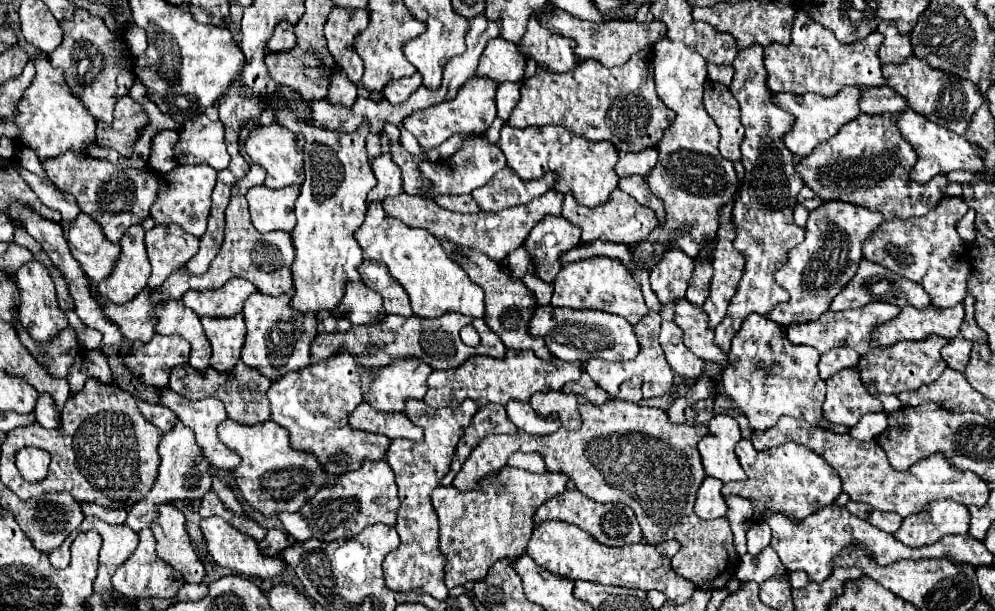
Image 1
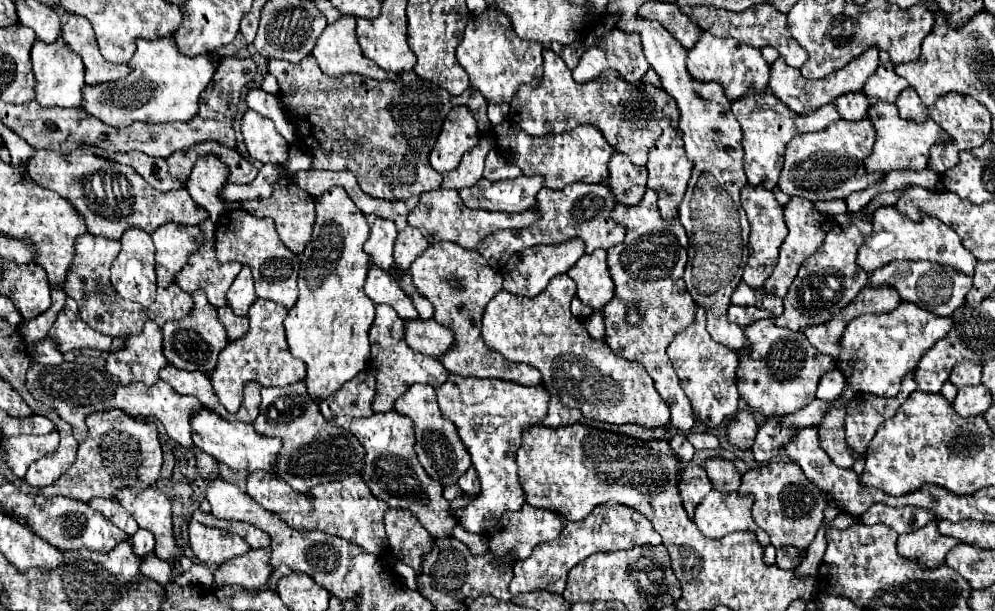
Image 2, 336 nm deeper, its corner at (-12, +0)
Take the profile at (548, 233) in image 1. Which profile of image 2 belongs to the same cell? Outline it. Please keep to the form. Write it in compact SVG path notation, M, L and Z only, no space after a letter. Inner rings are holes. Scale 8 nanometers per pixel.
M570 238L568 242L562 242L560 246L532 246L528 250L522 250L520 254L514 254L508 260L508 266L504 266L502 270L504 290L512 294L528 296L528 298L538 296L554 276L566 274L566 270L570 270L580 260L582 254L584 254L584 244L580 242L580 238Z

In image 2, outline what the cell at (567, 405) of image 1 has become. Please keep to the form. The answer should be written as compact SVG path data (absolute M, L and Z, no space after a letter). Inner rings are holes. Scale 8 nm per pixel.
M552 396L550 404L548 404L548 414L542 420L542 424L548 428L560 428L560 426L570 426L580 420L582 420L580 410L572 410L572 408L560 404L560 400L556 396Z

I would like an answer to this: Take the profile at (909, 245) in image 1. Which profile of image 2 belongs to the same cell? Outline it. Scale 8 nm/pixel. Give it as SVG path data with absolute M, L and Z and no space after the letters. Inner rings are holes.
M892 204L892 206L880 206L874 212L872 226L874 232L860 246L858 260L856 260L858 266L864 268L868 274L872 274L876 268L882 268L892 260L932 260L942 266L952 266L954 270L960 270L960 274L964 276L974 274L976 258L962 246L960 236L938 218L924 216L920 222L914 222L906 214L900 214L896 204Z

